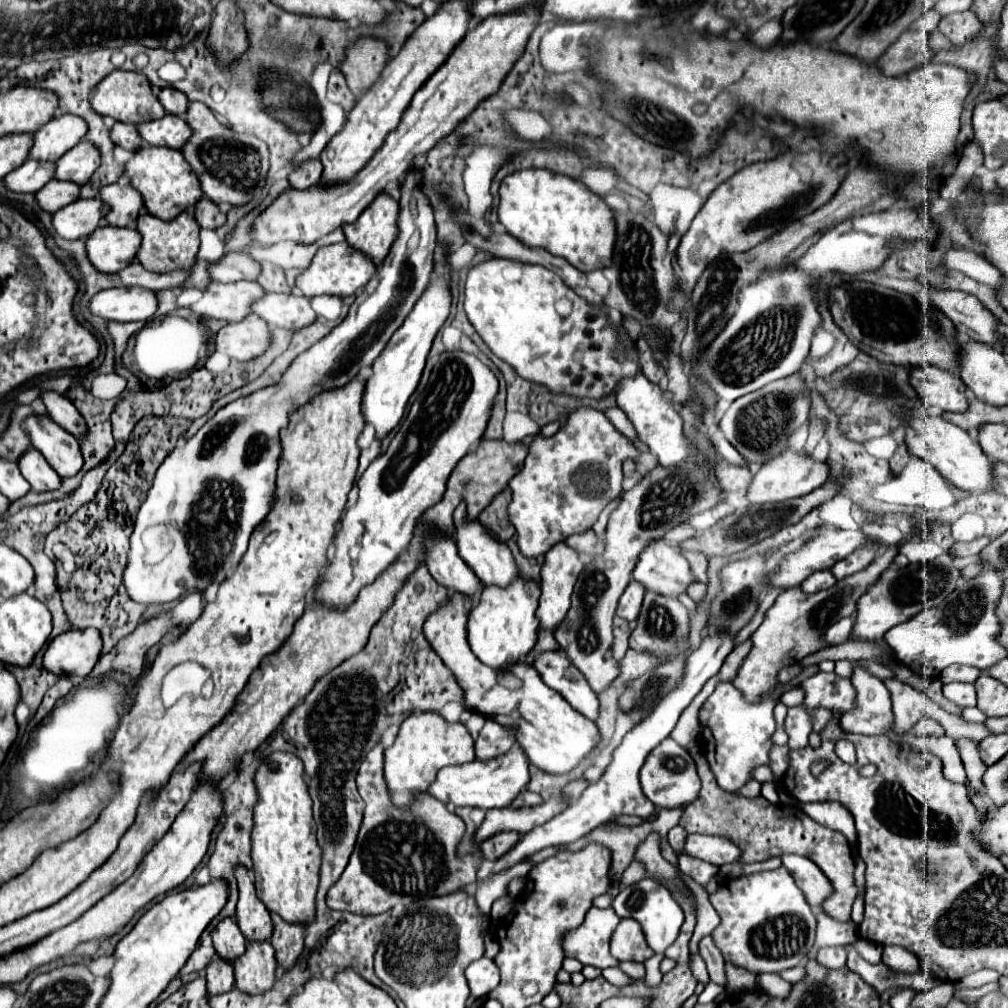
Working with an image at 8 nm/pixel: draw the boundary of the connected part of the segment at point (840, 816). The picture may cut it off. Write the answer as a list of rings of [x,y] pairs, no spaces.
[[[805,803],[805,805],[801,805],[801,809],[817,823],[843,833],[851,845],[857,845],[857,833],[855,833],[855,825],[851,821],[851,813],[847,813],[847,809],[843,809],[841,805],[837,805],[837,803]]]

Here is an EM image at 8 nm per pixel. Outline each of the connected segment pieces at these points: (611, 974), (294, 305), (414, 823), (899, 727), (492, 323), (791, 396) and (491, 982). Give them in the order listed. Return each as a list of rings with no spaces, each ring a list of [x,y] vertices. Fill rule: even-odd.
[[[617,967],[603,969],[603,977],[605,977],[609,983],[613,983],[613,985],[627,985],[627,983],[631,983],[631,979],[629,979],[621,969],[617,969]]]
[[[265,293],[251,305],[251,311],[267,321],[271,327],[301,329],[315,321],[315,311],[307,297],[295,297],[285,293]]]
[[[377,745],[361,763],[357,773],[357,789],[365,801],[363,823],[347,869],[327,893],[327,905],[331,909],[375,915],[391,911],[397,903],[409,905],[419,899],[457,893],[475,881],[481,857],[475,853],[463,857],[457,855],[457,847],[465,833],[465,823],[461,817],[449,813],[445,803],[431,795],[419,797],[415,813],[403,813],[403,809],[395,809],[395,805],[391,805],[383,781],[381,745]]]
[[[887,679],[885,685],[891,691],[891,699],[893,699],[893,715],[895,715],[891,725],[893,733],[899,735],[907,733],[925,715],[933,717],[941,725],[947,719],[947,711],[943,711],[937,703],[933,703],[923,691],[911,685],[903,685],[897,679]]]
[[[485,259],[473,265],[467,271],[465,279],[463,307],[475,331],[499,359],[507,361],[521,377],[527,377],[527,381],[547,385],[553,393],[569,393],[577,397],[599,399],[615,391],[615,381],[619,377],[627,377],[637,371],[635,363],[619,363],[611,357],[611,345],[615,345],[619,337],[615,337],[617,329],[611,329],[611,325],[607,325],[603,313],[599,313],[599,309],[591,309],[579,295],[567,289],[567,285],[563,285],[563,281],[555,273],[541,265],[521,263],[513,259]],[[561,299],[571,301],[569,315],[561,315],[557,311],[557,303]]]
[[[795,373],[777,381],[771,381],[763,389],[755,393],[747,393],[731,403],[729,411],[719,421],[719,427],[725,439],[747,459],[749,465],[753,463],[767,463],[769,459],[781,455],[787,447],[789,435],[807,423],[809,419],[809,405],[811,405],[811,389],[803,375]]]
[[[487,957],[473,961],[465,969],[465,977],[469,981],[469,989],[471,989],[473,997],[483,997],[491,989],[495,989],[495,985],[499,985],[499,969],[497,969],[495,961],[487,959]]]

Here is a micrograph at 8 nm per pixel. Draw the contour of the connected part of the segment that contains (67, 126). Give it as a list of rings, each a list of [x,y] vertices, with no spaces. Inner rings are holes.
[[[55,115],[47,125],[39,127],[33,133],[33,145],[29,149],[27,159],[35,161],[57,161],[63,153],[75,147],[83,135],[87,133],[87,125],[81,117],[75,115]]]

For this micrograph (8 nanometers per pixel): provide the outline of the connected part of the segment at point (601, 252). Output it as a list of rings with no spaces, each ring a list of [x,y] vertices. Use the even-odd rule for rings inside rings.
[[[547,169],[515,171],[501,181],[497,215],[509,235],[525,245],[543,247],[567,259],[583,273],[601,269],[605,259],[611,257],[615,243],[613,211],[599,195],[583,189],[573,177]]]

